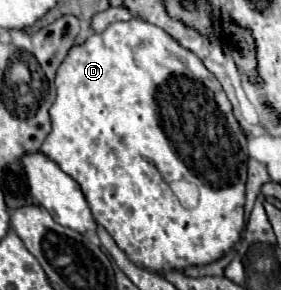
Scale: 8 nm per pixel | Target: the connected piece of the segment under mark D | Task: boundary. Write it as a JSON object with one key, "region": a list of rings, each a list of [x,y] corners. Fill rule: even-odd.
{"region":[[[133,18],[129,22],[113,22],[109,24],[103,32],[89,36],[81,46],[75,46],[69,50],[67,58],[63,60],[63,64],[57,70],[57,78],[55,78],[55,86],[57,86],[57,98],[51,106],[51,124],[53,130],[47,136],[47,140],[41,146],[41,154],[45,154],[49,160],[57,162],[59,168],[69,174],[75,182],[79,182],[95,220],[113,236],[113,240],[117,242],[117,246],[127,254],[127,258],[149,270],[155,274],[161,272],[171,272],[171,270],[185,270],[191,266],[207,266],[217,262],[219,258],[223,258],[227,252],[231,252],[231,248],[235,246],[235,242],[241,236],[241,230],[245,226],[245,182],[247,182],[247,138],[233,114],[233,106],[229,102],[229,98],[225,96],[219,80],[203,66],[203,62],[187,48],[183,48],[177,40],[173,40],[165,30],[161,30],[155,24],[149,24],[145,20]],[[169,180],[187,180],[191,184],[195,184],[199,188],[199,204],[191,210],[187,210],[183,204],[179,204],[177,196],[171,192]]]}

